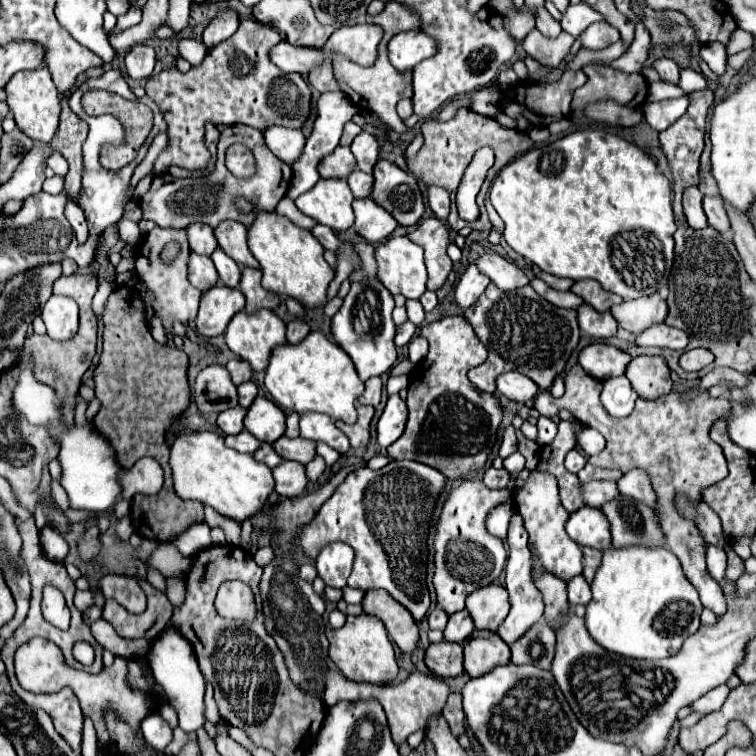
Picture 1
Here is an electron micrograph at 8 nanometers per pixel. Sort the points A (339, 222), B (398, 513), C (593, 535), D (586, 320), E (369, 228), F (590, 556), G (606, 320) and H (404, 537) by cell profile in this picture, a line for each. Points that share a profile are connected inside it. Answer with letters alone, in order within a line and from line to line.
A
B H
C
D G
E
F

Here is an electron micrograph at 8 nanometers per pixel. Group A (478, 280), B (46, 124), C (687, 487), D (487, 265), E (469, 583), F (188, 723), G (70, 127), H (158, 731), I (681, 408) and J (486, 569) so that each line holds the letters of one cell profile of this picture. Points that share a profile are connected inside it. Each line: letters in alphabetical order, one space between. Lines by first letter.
A
B
C I
D
E J
F
G
H

